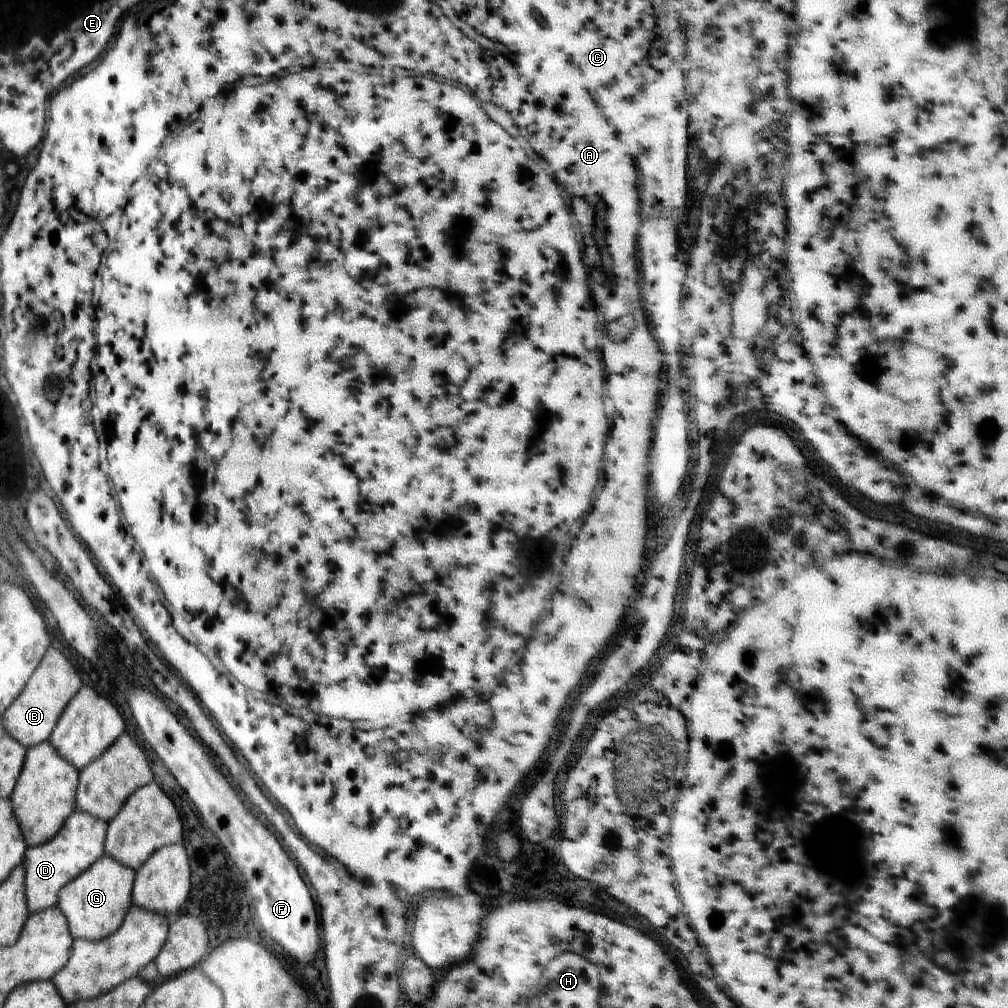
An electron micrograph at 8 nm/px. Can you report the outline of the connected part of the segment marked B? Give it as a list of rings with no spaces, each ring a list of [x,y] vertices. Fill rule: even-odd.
[[[50,646],[50,654],[46,654],[46,662],[42,662],[42,670],[34,674],[34,682],[30,682],[30,686],[25,686],[26,694],[22,694],[22,698],[18,698],[18,702],[13,702],[2,715],[6,730],[27,749],[48,741],[58,724],[58,718],[70,699],[80,690],[80,686],[82,682],[76,670],[56,648]]]

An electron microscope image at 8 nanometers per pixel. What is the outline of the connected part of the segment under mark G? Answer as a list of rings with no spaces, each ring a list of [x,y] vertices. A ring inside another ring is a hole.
[[[105,855],[80,877],[64,886],[59,894],[58,907],[68,919],[74,940],[102,941],[113,935],[132,906],[132,882],[135,882],[134,869]]]

